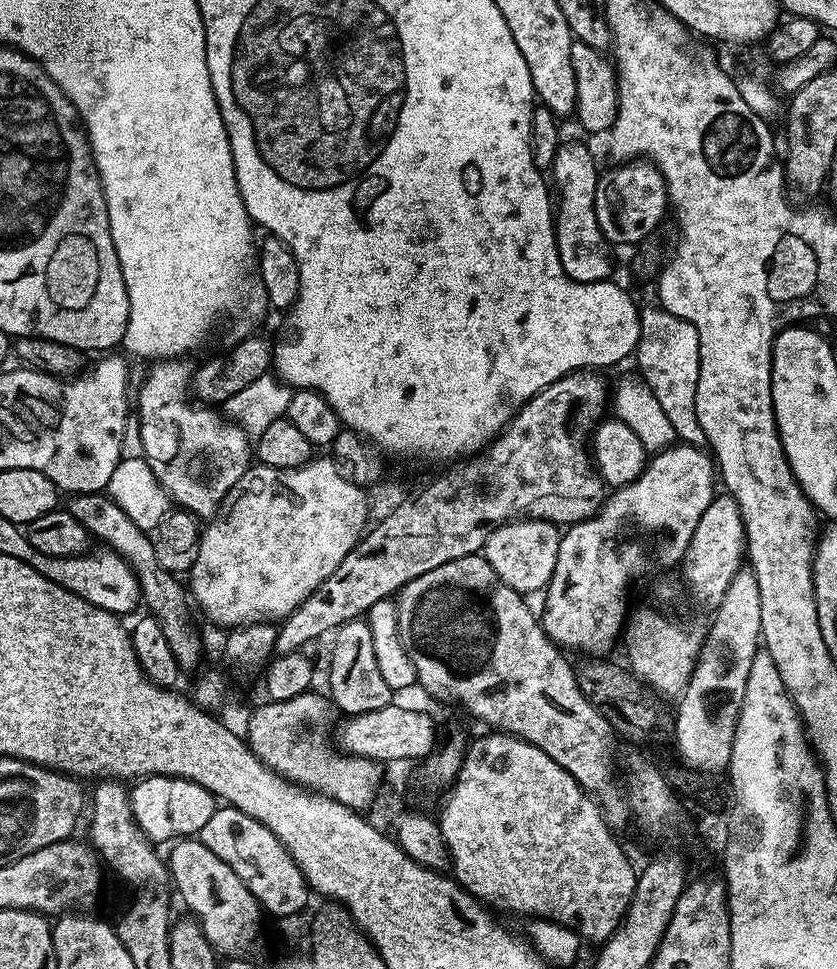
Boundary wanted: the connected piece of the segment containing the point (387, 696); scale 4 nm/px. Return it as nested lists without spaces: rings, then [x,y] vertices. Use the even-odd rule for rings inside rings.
[[[357,618],[341,624],[334,633],[334,639],[336,641],[332,644],[332,661],[328,664],[328,689],[326,689],[333,705],[339,711],[341,708],[345,717],[350,717],[370,714],[374,710],[382,710],[388,704],[393,703],[394,693],[392,688],[386,686],[386,681],[378,670],[378,658],[374,655],[374,637],[370,634],[367,619]]]

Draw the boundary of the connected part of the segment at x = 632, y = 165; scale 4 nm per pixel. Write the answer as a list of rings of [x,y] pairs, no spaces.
[[[641,158],[617,163],[595,181],[591,193],[592,211],[602,234],[613,246],[639,245],[649,239],[669,211],[668,184],[655,164]]]

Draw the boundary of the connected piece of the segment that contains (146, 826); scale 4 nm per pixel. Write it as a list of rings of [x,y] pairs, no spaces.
[[[146,776],[131,785],[130,806],[132,817],[142,834],[153,842],[159,842],[168,839],[171,841],[173,838],[199,837],[202,826],[206,826],[206,822],[218,809],[218,802],[212,792],[188,779],[178,779],[177,776]]]

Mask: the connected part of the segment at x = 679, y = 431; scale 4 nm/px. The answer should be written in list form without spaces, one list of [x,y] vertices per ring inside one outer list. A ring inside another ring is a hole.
[[[642,304],[639,312],[640,338],[636,344],[634,361],[636,360],[639,373],[654,392],[654,396],[665,410],[667,418],[675,428],[677,437],[687,444],[696,447],[705,447],[707,440],[702,431],[702,426],[698,426],[697,410],[694,406],[694,399],[697,393],[698,374],[700,373],[700,355],[698,354],[698,332],[693,323],[686,322],[674,314],[670,314],[659,304]]]

